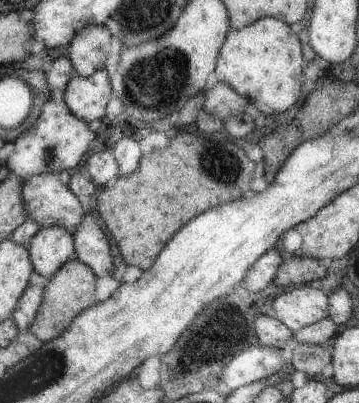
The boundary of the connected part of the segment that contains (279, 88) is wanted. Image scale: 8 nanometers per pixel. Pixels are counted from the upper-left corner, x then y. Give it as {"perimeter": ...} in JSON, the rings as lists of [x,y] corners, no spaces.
{"perimeter":[[[263,17],[243,28],[228,30],[205,88],[224,82],[252,103],[261,114],[270,116],[282,113],[296,103],[302,68],[301,45],[297,35],[283,21]]]}

